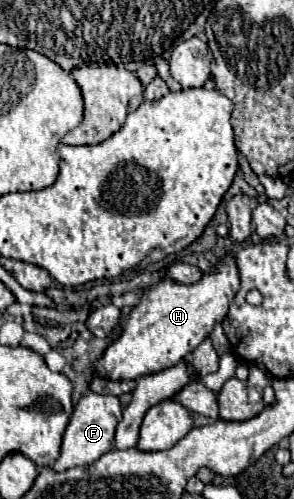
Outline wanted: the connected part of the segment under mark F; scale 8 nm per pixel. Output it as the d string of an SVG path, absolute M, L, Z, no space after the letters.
M92 391L88 395L82 395L74 407L74 413L72 413L70 423L64 433L60 457L52 465L52 469L56 473L62 473L62 471L68 471L74 467L86 467L86 465L98 461L102 455L110 453L114 449L114 433L116 433L116 425L118 425L120 417L122 417L120 397L116 397L112 393L100 395L100 393L92 393Z

